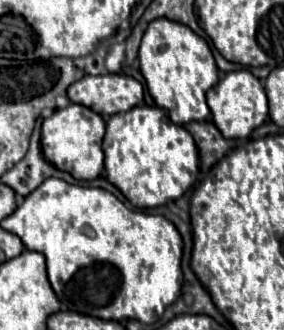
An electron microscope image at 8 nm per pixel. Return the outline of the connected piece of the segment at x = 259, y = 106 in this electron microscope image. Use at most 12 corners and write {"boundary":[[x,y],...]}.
{"boundary":[[246,69],[206,93],[226,139],[248,137],[268,117],[264,86]]}

